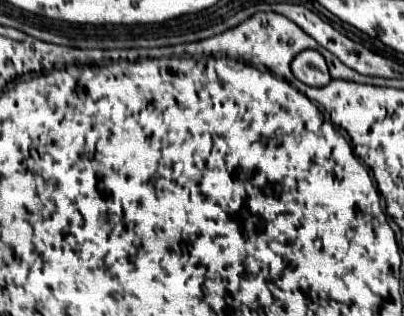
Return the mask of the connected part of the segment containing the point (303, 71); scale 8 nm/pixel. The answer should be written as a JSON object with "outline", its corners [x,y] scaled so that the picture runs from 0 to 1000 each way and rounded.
{"outline":[[[757,158],[743,165],[728,190],[723,190],[723,228],[728,241],[762,266],[762,272],[797,275],[817,259],[817,234],[812,234],[812,209],[797,184],[792,165],[782,158]]]}

